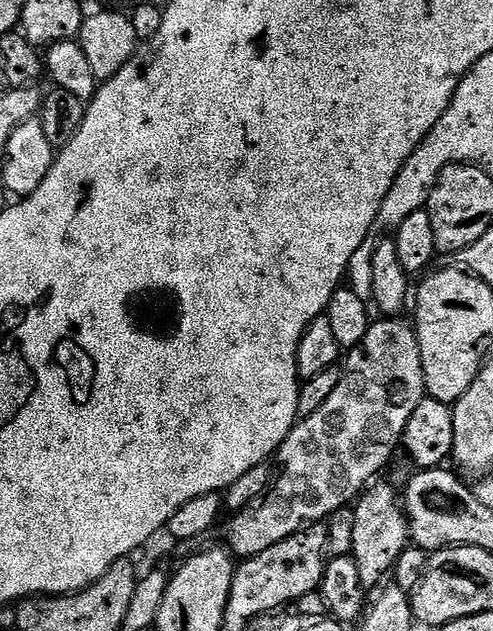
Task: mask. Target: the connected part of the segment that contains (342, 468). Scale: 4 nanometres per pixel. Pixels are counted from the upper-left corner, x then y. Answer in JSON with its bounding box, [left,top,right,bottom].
[224,316,426,559]

